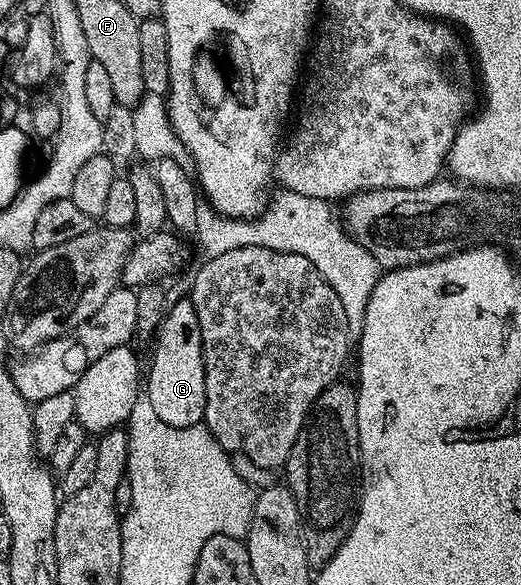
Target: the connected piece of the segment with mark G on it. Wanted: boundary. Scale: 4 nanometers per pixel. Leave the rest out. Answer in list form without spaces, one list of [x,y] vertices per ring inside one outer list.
[[[183,296],[180,302],[172,301],[168,305],[167,315],[158,328],[154,342],[155,355],[151,358],[151,371],[145,374],[145,396],[149,404],[153,404],[153,412],[157,412],[165,424],[173,424],[173,428],[200,425],[207,403],[203,341],[201,324],[197,324],[197,312],[190,297]]]

